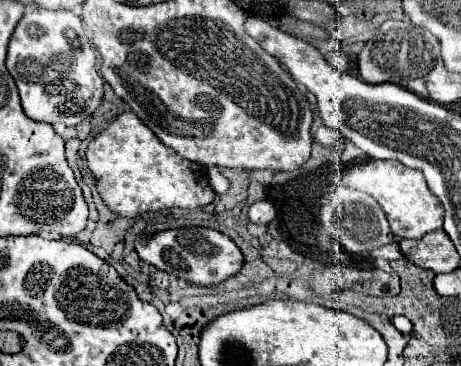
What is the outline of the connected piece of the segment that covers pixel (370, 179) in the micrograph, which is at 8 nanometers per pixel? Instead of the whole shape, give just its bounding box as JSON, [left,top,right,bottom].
[340,160,444,238]

